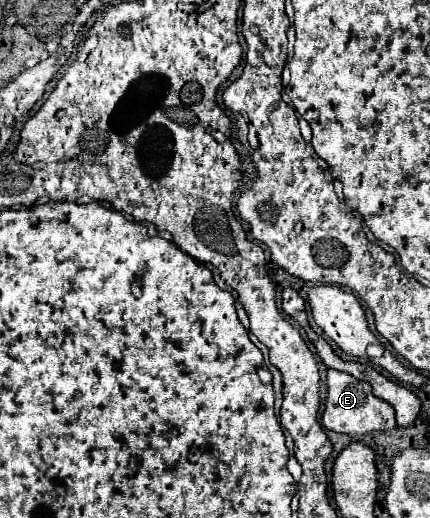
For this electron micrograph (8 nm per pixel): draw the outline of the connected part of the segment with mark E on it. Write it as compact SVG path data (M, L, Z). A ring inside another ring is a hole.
M327 370L327 404L321 422L327 430L349 434L349 436L363 436L377 430L393 430L397 426L391 404L373 396L371 384L363 380L355 380L353 376L341 374L337 370Z

